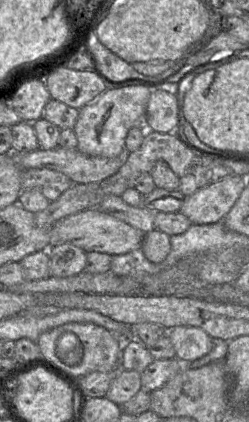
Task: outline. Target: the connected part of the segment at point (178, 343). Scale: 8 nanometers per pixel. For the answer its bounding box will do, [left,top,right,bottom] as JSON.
[166,326,214,364]

